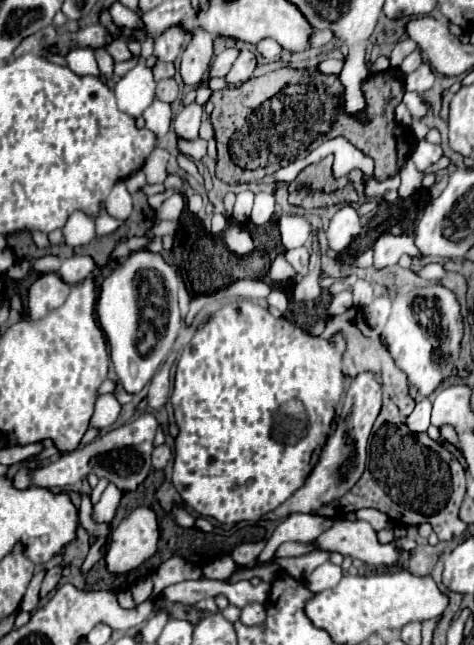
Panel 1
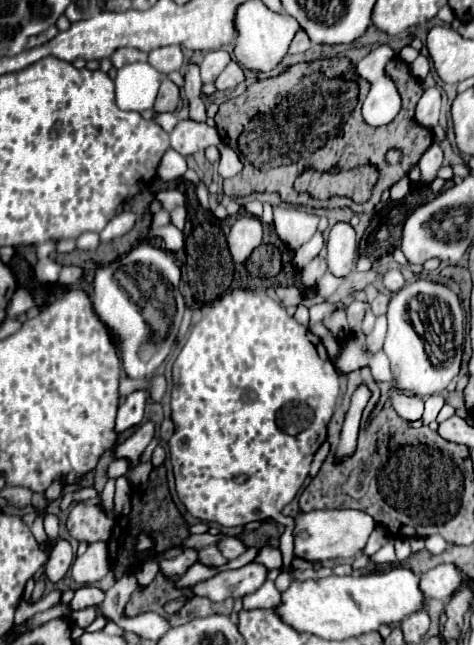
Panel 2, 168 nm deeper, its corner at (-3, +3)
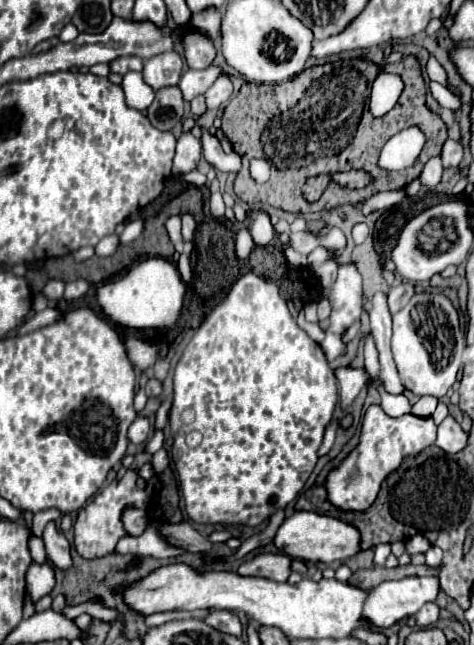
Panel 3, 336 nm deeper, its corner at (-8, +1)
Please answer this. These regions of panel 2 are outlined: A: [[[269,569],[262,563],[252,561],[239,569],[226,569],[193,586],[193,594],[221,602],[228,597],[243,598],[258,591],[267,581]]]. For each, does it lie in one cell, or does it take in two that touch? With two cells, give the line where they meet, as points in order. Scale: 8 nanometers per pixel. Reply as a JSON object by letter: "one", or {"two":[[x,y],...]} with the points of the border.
{"A":"one"}

